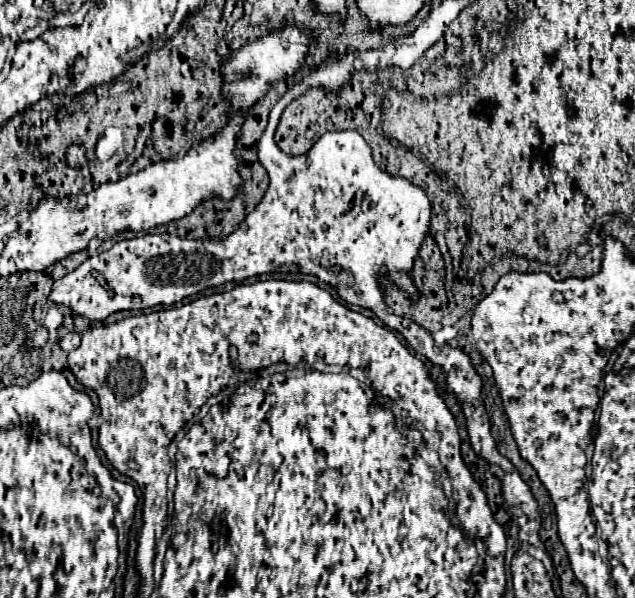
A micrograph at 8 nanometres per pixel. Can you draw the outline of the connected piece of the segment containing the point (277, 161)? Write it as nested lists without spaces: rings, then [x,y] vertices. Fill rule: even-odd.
[[[330,57],[316,71],[312,71],[310,77],[288,89],[288,93],[280,97],[270,111],[268,127],[258,143],[258,159],[270,175],[270,185],[258,207],[248,213],[244,223],[232,235],[222,241],[188,241],[168,233],[146,233],[134,239],[118,241],[112,249],[96,257],[88,257],[78,269],[66,273],[62,279],[56,279],[48,301],[54,305],[66,305],[86,319],[104,321],[116,311],[146,309],[154,305],[168,307],[184,297],[204,291],[206,287],[218,287],[226,281],[244,281],[254,275],[280,271],[280,267],[292,263],[302,273],[316,275],[320,281],[332,285],[346,303],[372,309],[390,329],[402,333],[416,353],[442,367],[446,375],[446,391],[456,395],[462,405],[472,449],[486,463],[498,465],[504,471],[500,479],[504,507],[520,507],[520,515],[516,517],[520,541],[540,547],[538,503],[516,467],[498,453],[480,395],[482,379],[470,363],[470,357],[446,359],[446,363],[440,361],[432,335],[428,335],[428,331],[412,319],[388,313],[384,303],[384,291],[380,289],[382,275],[386,275],[396,287],[411,288],[412,298],[419,297],[409,273],[430,227],[430,199],[408,179],[392,177],[380,171],[372,159],[370,145],[358,131],[326,133],[312,145],[310,151],[296,157],[282,153],[274,141],[274,131],[284,107],[312,87],[332,91]],[[344,271],[352,275],[352,285],[348,287],[340,283],[340,275]]]

